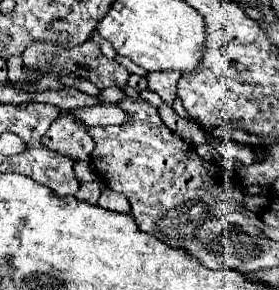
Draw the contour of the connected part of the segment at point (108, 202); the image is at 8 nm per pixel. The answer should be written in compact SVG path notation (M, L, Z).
M106 188L98 200L98 206L114 210L114 212L130 212L130 204L128 198L124 194L116 194L114 190Z

